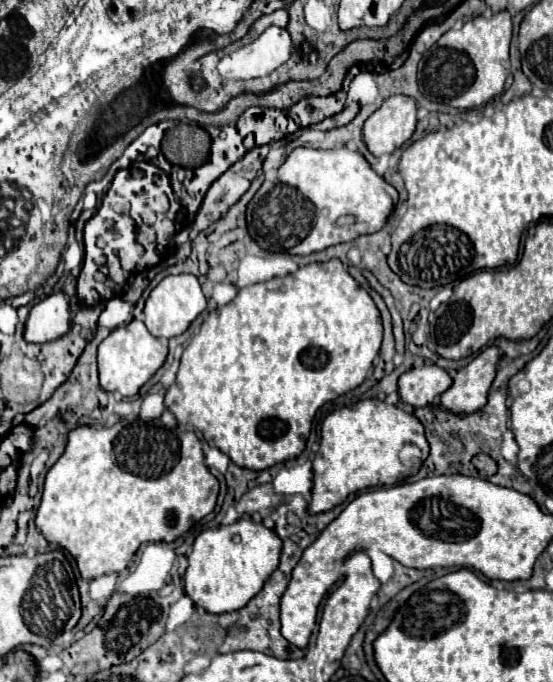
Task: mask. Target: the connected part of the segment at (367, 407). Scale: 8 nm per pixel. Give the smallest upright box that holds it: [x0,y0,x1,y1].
[309,399,429,511]

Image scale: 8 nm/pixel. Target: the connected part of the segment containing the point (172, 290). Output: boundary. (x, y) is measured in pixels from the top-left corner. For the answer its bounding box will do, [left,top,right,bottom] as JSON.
[145,273,205,337]

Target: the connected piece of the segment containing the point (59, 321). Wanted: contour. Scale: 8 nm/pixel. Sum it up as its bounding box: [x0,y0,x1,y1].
[24,291,73,343]

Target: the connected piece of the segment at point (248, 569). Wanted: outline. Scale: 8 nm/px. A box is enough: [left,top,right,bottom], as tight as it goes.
[183,519,283,613]

